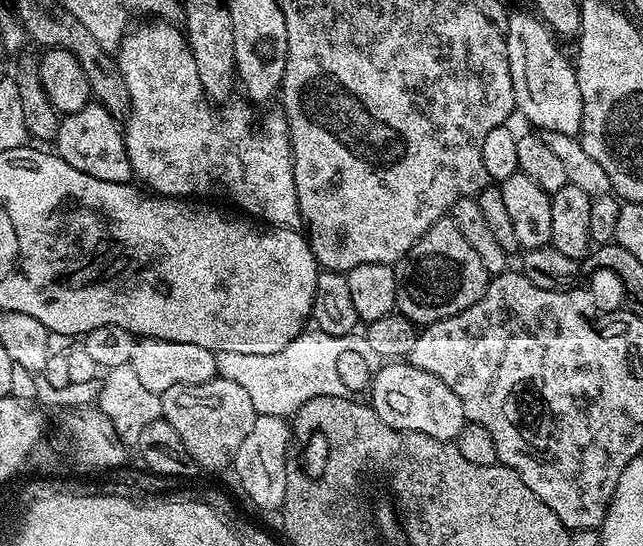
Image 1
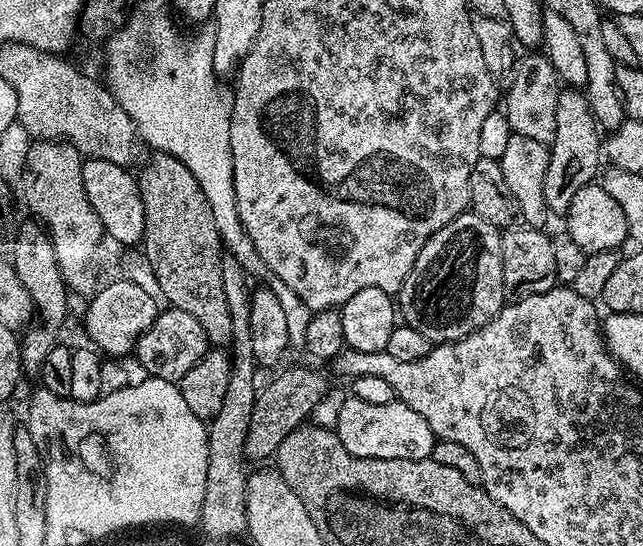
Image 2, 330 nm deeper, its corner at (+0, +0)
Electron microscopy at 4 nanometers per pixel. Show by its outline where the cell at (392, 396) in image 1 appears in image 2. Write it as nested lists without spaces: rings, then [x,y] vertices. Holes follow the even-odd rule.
[[[355,398],[345,399],[334,431],[348,453],[358,458],[428,460],[437,442],[430,426],[426,426],[426,418],[397,399],[386,402],[386,406],[373,406],[371,402]]]

